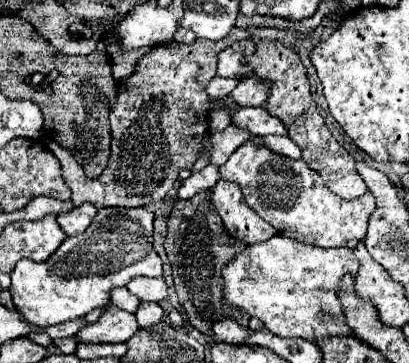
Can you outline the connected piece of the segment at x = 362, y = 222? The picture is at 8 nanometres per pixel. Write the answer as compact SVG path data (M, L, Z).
M254 137L230 155L230 159L220 167L220 177L238 183L244 201L252 205L262 219L266 219L284 237L320 247L344 247L352 239L364 239L368 219L376 209L370 191L360 199L340 199L328 191L320 175L316 175L302 159L284 159L284 155L268 151L268 147L256 147L252 139Z

